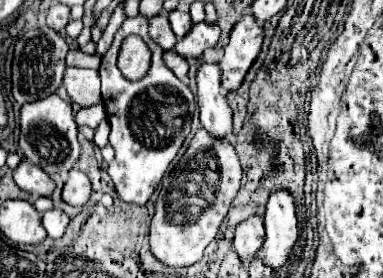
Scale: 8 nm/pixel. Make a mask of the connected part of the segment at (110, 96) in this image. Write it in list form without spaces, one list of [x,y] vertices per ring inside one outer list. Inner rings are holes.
[[[136,16],[124,20],[120,30],[114,34],[114,42],[108,48],[108,52],[102,56],[102,64],[100,64],[102,100],[106,106],[108,122],[112,126],[110,144],[116,152],[114,160],[108,166],[108,174],[114,182],[116,194],[122,200],[136,206],[146,204],[152,192],[156,190],[156,186],[160,184],[170,162],[174,160],[182,142],[190,134],[192,116],[196,110],[194,94],[164,64],[162,54],[164,50],[148,36],[148,20],[144,16]],[[130,34],[138,34],[152,50],[152,66],[144,76],[144,80],[138,82],[128,82],[116,66],[120,44]]]

